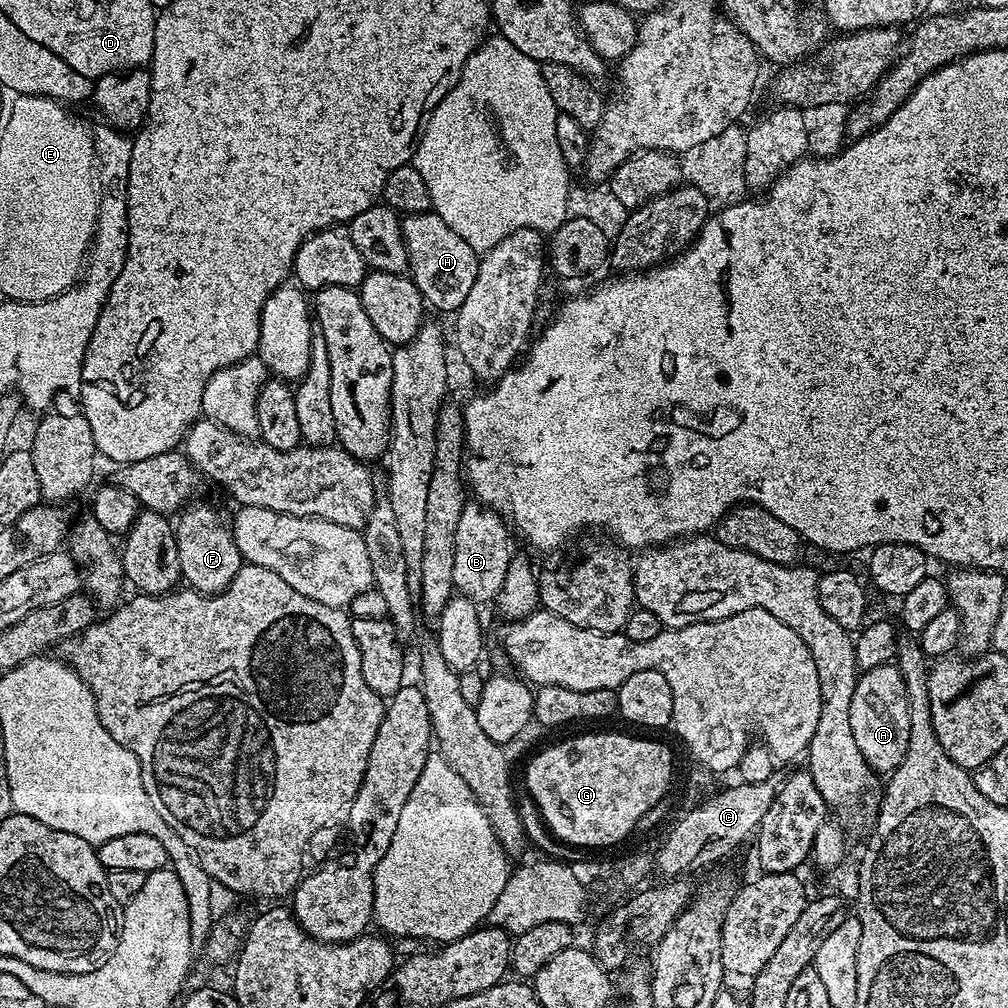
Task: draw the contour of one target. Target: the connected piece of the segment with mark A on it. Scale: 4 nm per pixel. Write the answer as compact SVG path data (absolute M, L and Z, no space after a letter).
M895 663L871 668L857 679L854 698L850 698L850 731L873 772L890 774L902 762L910 742L910 710L906 702L906 682Z

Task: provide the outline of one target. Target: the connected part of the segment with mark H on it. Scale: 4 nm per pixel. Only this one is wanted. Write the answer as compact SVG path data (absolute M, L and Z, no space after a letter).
M436 212L404 216L400 221L400 229L408 255L407 275L418 286L425 305L429 309L437 308L440 312L455 313L473 289L481 257L465 240L458 238L454 230L450 230L450 226L446 226Z

